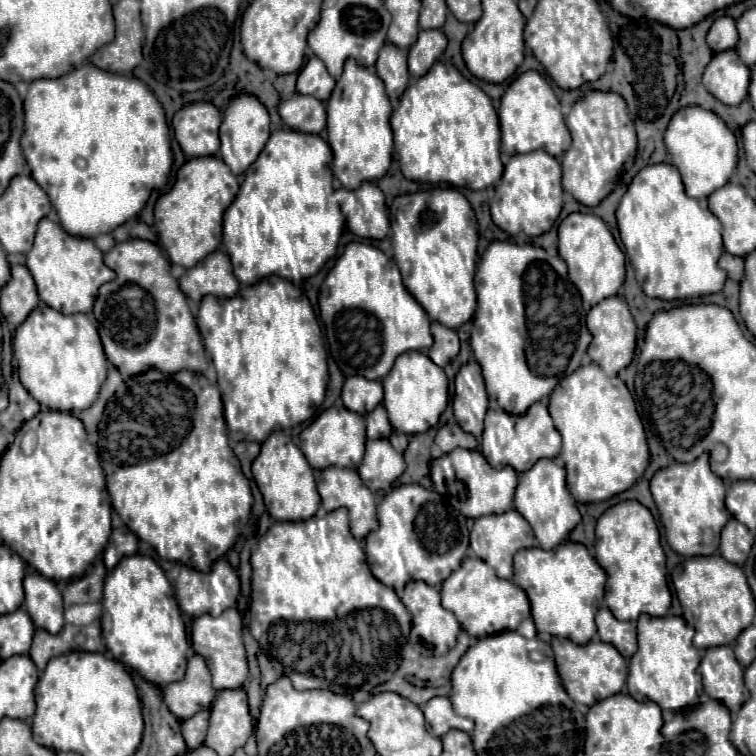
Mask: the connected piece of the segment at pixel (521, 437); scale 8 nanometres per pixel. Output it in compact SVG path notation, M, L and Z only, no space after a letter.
M543 402L533 404L525 416L507 414L503 410L489 410L485 418L485 432L481 452L495 468L511 466L515 472L527 472L539 458L555 458L561 450L561 434L553 426L549 410Z

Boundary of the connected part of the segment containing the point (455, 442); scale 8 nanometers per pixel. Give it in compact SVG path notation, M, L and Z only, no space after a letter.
M459 424L443 426L437 432L435 444L441 448L443 454L449 454L455 448L465 448L465 450L477 450L479 448L479 442L475 440L475 436L467 434Z

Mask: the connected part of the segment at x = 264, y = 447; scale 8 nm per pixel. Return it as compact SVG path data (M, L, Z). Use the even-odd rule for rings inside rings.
M283 430L273 432L261 444L261 454L253 462L253 476L263 494L267 512L275 520L307 520L315 516L321 498L315 486L313 468L309 466L303 452L291 442L291 438Z

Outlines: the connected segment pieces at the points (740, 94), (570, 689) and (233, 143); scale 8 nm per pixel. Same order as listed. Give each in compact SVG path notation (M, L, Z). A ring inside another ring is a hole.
M735 50L715 54L703 74L703 86L727 106L737 106L747 98L749 82L751 70L739 62Z
M553 638L551 646L555 652L559 676L573 702L583 704L583 706L593 706L599 700L605 700L623 690L623 686L627 682L627 674L629 674L627 660L611 644L595 640L585 646L579 646L565 638Z
M243 94L243 96L237 96L231 100L227 110L223 112L223 124L219 128L219 136L221 136L219 154L221 154L223 162L227 162L227 166L231 168L233 174L241 176L247 170L247 166L251 166L251 162L255 162L259 152L267 144L267 138L271 136L269 124L271 124L269 112L255 96Z

